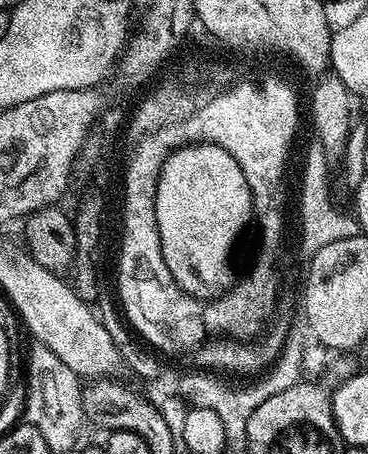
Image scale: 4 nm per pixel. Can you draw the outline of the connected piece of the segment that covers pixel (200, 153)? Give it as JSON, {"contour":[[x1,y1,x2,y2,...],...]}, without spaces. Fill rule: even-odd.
{"contour":[[188,144,171,152,166,159,165,165,161,168,161,176,158,178,158,192,153,199,155,202,155,222,159,226,159,238,161,239,161,249,163,250,163,262,167,262,167,270,171,270,171,278,184,292,191,294,194,298,202,302,215,300,219,296,225,295,235,283,233,276,233,247,237,244,237,239,241,236,241,231,245,227,250,227,253,215,253,195,247,186,247,178,243,178,243,170,239,170,239,162,227,154,218,144]]}

